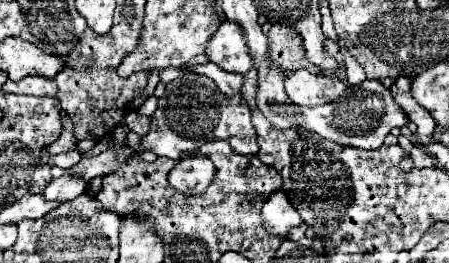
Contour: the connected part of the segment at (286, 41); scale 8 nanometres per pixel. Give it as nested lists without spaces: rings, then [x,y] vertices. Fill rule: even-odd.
[[[277,23],[269,29],[267,37],[269,37],[269,53],[271,53],[273,61],[283,69],[285,75],[297,67],[303,67],[311,73],[321,73],[319,67],[315,67],[307,61],[299,33]]]

